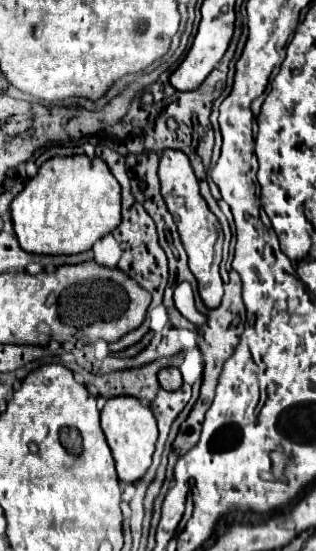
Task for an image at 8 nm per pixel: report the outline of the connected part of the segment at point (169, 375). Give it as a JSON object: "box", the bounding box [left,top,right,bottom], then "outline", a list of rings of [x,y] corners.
{"box":[158,368,182,392],"outline":[[[164,368],[164,370],[160,370],[158,380],[160,380],[160,386],[164,390],[170,390],[170,392],[174,392],[174,390],[178,390],[182,386],[182,374],[180,374],[178,368]]]}

